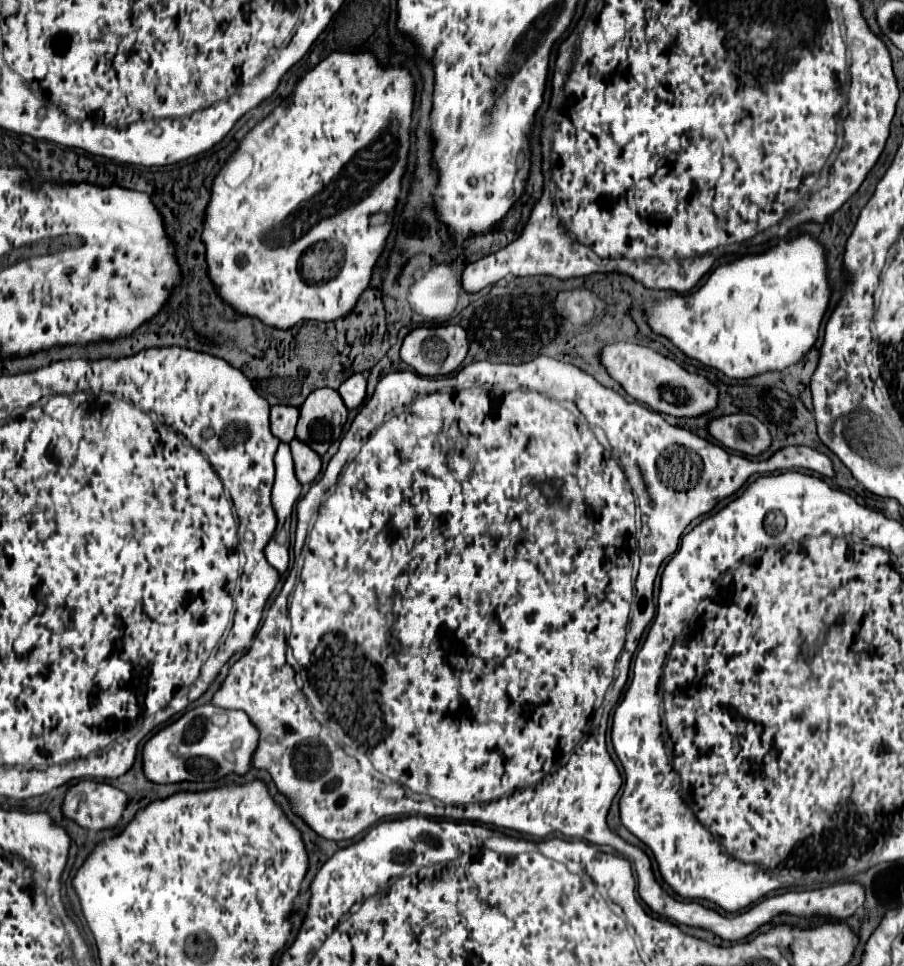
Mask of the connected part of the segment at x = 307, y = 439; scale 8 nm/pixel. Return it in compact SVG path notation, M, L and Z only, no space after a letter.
M316 389L300 407L296 439L310 445L318 455L324 455L328 447L340 437L346 417L348 409L338 391Z

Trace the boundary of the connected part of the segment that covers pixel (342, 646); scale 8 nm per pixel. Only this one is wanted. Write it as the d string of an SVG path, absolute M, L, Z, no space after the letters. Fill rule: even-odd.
M539 355L539 356L538 356L538 357L536 357L536 358L535 358L535 359L533 359L533 360L532 360L532 361L529 361L529 362L527 362L527 363L521 363L521 364L512 364L512 363L490 363L490 361L477 361L477 362L474 362L474 363L471 363L471 364L469 364L469 365L467 365L467 366L465 366L465 367L463 367L463 368L461 368L461 369L460 369L460 370L459 370L459 371L458 371L458 372L457 372L457 373L456 373L456 375L454 375L454 376L453 376L453 377L448 377L448 379L441 379L441 378L431 378L431 377L424 377L424 376L423 376L423 377L419 377L419 376L420 376L420 375L416 375L416 373L412 373L412 371L398 371L398 373L388 373L388 375L384 375L384 377L382 377L382 379L380 379L380 383L378 383L378 384L377 384L377 386L376 386L376 389L375 389L375 391L374 391L374 394L373 394L373 396L372 396L372 398L371 398L371 399L370 399L370 400L369 400L369 401L368 401L368 403L365 403L365 404L364 404L364 407L363 407L363 408L361 408L361 410L360 410L360 411L359 411L359 413L358 413L358 414L357 414L357 416L356 416L356 417L355 417L355 419L354 419L354 420L353 420L353 422L352 422L352 423L351 423L351 426L350 426L350 428L349 428L349 430L348 430L348 432L347 432L347 433L346 433L346 434L345 434L345 435L344 435L344 437L343 437L343 438L342 438L342 439L341 439L341 441L340 441L340 446L339 446L339 449L338 449L338 451L337 451L337 453L336 453L336 454L335 454L335 455L334 455L334 456L333 456L333 457L332 457L332 458L331 458L331 460L330 460L330 461L329 461L329 463L328 463L328 465L327 465L327 467L326 467L326 469L325 469L325 470L324 470L324 471L323 471L323 473L322 473L322 474L323 474L323 476L322 476L322 477L321 477L321 479L319 479L319 480L318 480L318 481L316 481L316 482L315 482L315 483L314 483L314 484L313 484L313 486L312 486L312 487L311 487L311 488L310 488L310 490L309 490L309 491L308 491L308 492L307 492L307 493L306 493L306 495L305 495L305 496L304 496L304 497L303 497L303 498L302 498L302 499L301 499L301 500L300 500L300 501L299 501L299 502L298 502L298 503L297 503L297 506L296 506L296 511L297 511L297 525L296 525L296 532L295 532L295 542L294 542L294 564L293 564L293 568L291 568L291 569L290 569L290 570L289 570L289 574L288 574L288 576L287 576L287 578L286 578L286 580L285 580L285 582L284 582L284 584L283 584L283 586L282 586L282 589L281 589L281 591L280 591L280 592L281 592L281 593L279 593L279 594L278 594L278 601L276 601L276 603L272 603L272 607L270 607L270 609L268 609L268 615L266 615L266 619L264 619L264 623L262 623L262 627L260 627L260 631L258 631L258 633L256 633L256 635L254 635L254 639L252 639L252 645L250 645L250 647L248 647L248 651L246 651L246 653L242 653L242 655L240 655L240 659L236 659L236 661L234 661L234 663L232 663L232 665L230 665L230 669L228 669L228 675L226 675L226 677L224 677L224 681L222 681L222 685L220 685L220 689L218 689L218 691L216 691L216 693L214 693L214 696L213 696L213 698L212 698L212 700L211 700L211 701L210 701L210 703L212 703L212 705L215 705L215 706L216 706L216 707L220 707L220 708L222 708L222 709L242 709L242 711L244 711L244 713L248 713L248 717L250 717L250 721L252 721L252 723L254 723L254 727L256 727L256 729L258 729L258 733L260 733L260 737L258 737L258 745L256 745L256 751L254 751L254 755L252 755L252 763L254 763L254 765L256 765L256 767L258 767L258 769L266 769L266 771L270 771L270 775L272 775L272 779L274 779L274 783L276 783L276 787L278 787L278 789L280 789L280 791L282 791L282 793L284 793L284 795L288 795L288 797L290 797L290 801L292 801L292 807L294 807L294 811L296 811L296 813L298 813L298 815L300 815L300 817L302 817L302 819L304 819L304 821L306 821L306 823L308 823L308 825L310 825L310 827L312 827L312 829L314 829L314 831L316 831L316 833L318 833L318 835L320 835L320 837L324 837L324 839L334 839L334 841L342 841L342 839L352 839L352 837L356 837L356 835L358 835L358 833L362 833L362 831L364 831L364 829L368 829L368 827L370 827L370 825L374 825L374 823L376 823L376 821L380 821L380 819L384 819L384 817L398 817L398 815L412 815L412 813L414 813L414 815L418 815L418 814L420 814L420 815L425 815L425 816L429 816L429 817L442 817L442 819L466 819L466 821L482 821L482 823L488 823L488 825L496 825L496 827L508 827L508 829L514 829L514 831L520 831L520 833L526 833L526 835L534 835L534 837L546 837L546 835L550 835L550 833L564 833L564 835L566 835L566 837L576 837L576 839L579 839L579 840L582 840L582 841L590 841L590 843L591 843L591 844L594 844L594 845L599 845L599 846L603 846L603 845L608 845L608 846L610 846L610 847L614 847L614 849L616 849L616 851L618 851L618 853L620 853L620 855L624 855L624 857L626 857L626 859L630 859L630 862L631 862L631 863L632 863L632 865L633 865L633 868L634 868L634 863L635 863L635 866L636 866L636 875L638 875L638 895L640 895L640 897L642 897L642 901L644 901L644 903L646 903L646 905L648 905L648 907L650 907L650 909L652 909L652 911L654 911L654 913L658 913L658 915L660 915L660 917L664 917L664 919L668 919L668 921L672 921L672 923L678 923L678 925L688 925L688 927L700 927L700 929L706 929L706 931L712 931L712 933L714 933L714 935L716 935L716 937L720 937L720 939L724 939L724 941L740 941L740 939L746 939L746 937L748 937L748 935L752 935L752 933L754 933L754 931L756 931L756 929L760 929L760 927L762 927L762 925L766 925L766 923L770 923L770 921L772 921L772 919L774 919L774 917L776 917L776 915L782 915L782 913L788 913L788 915L794 915L794 917L818 917L818 915L820 915L820 917L828 917L828 919L836 919L836 921L842 921L842 919L848 919L848 917L850 917L850 915L852 915L852 913L854 913L854 911L856 911L856 909L858 909L858 907L860 907L860 905L862 905L862 903L864 903L864 887L862 887L862 885L860 885L860 883L838 883L838 885L829 885L829 886L827 886L827 887L824 887L824 888L821 888L821 889L814 889L814 890L806 890L806 891L794 891L794 890L791 890L791 891L790 891L790 890L789 890L789 891L786 891L786 893L782 893L782 895L774 895L774 897L768 897L768 899L764 899L764 901L762 901L762 903L758 903L758 905L754 905L754 907L752 907L752 909L750 909L750 911L744 911L744 913L738 913L738 915L730 915L730 917L726 917L726 915L720 915L720 913L716 913L716 911L712 911L712 909L706 909L706 907L702 907L702 905L700 905L700 903L694 903L694 901L676 901L676 899L674 899L674 897L670 897L670 895L668 895L668 893L666 893L666 891L664 891L664 889L662 889L662 887L660 887L660 883L658 883L658 881L656 881L656 879L654 879L654 873L652 873L652 867L650 867L650 857L648 857L648 855L646 855L646 853L644 853L644 851L642 851L642 849L640 849L640 847L634 847L634 845L630 845L630 843L626 843L626 841L624 841L624 839L620 839L620 837L618 837L618 835L614 835L614 833L612 833L612 831L610 831L610 829L608 829L608 825L606 825L606 813L608 813L608 809L610 809L610 803L612 803L612 799L614 799L614 795L616 795L616 793L618 793L618 789L620 789L620 785L622 785L622 779L620 779L620 773L618 773L618 769L616 769L616 765L614 765L614 763L612 763L612 759L610 759L610 755L608 755L608 751L606 751L606 730L607 730L607 724L608 724L608 717L609 717L609 713L610 713L610 710L612 710L612 709L613 709L613 708L614 708L614 707L615 707L615 706L616 706L616 705L617 705L617 702L618 702L618 700L619 700L619 699L620 699L620 696L621 696L621 692L622 692L622 690L623 690L623 688L624 688L624 686L625 686L625 684L626 684L626 682L627 682L627 679L628 679L628 667L630 667L630 659L632 659L632 653L634 653L634 651L636 651L636 647L638 647L638 643L640 643L640 637L642 637L642 633L644 633L644 629L646 629L646 625L648 625L648 623L650 623L650 621L652 621L652 617L654 617L654 599L652 599L652 593L654 593L654 591L652 591L652 589L654 589L654 579L656 579L656 573L658 573L658 569L660 569L660 565L662 565L662 561L664 561L664 559L666 559L666 557L670 557L670 555L672 555L672 553L674 553L674 551L676 551L676 549L678 549L678 545L680 545L680 535L682 535L682 533L684 533L684 529L686 529L686 527L688 527L688 525L690 525L690 521L694 521L694 519L696 519L696 517L700 517L700 515L704 515L704 513L708 513L708 511L710 511L710 509L712 509L712 507L714 507L714 505L716 505L716 503L718 503L718 501L720 501L720 499L724 499L724 497L730 497L730 495L734 495L734 493L736 493L736 491L738 491L738 489L740 489L740 487L742 487L742 485L744 485L744 483L746 483L746 481L748 481L748 477L750 477L750 475L754 475L754 473L772 473L772 471L780 471L780 469L810 469L810 471L816 471L816 473L820 473L820 475L826 475L826 477L834 477L834 469L832 469L832 461L830 461L830 459L828 459L828 457L826 457L826 455L824 455L824 453L820 453L820 451L816 451L816 449L810 449L810 447L806 447L806 445L788 445L788 447L782 447L782 449L780 449L780 451L776 451L776 453L774 453L774 455L772 455L772 457L768 457L768 459L764 459L764 461L752 461L752 459L748 459L748 457L744 457L744 455L736 455L736 453L728 453L728 451L726 451L726 449L724 449L724 447L720 447L720 445L714 445L714 443L710 443L710 441L706 441L706 439L700 439L700 437L698 437L698 435L694 435L694 433L690 433L690 431L688 431L688 429L682 429L682 427L676 427L676 425L670 425L670 423L668 423L668 421L666 421L666 419L664 419L664 417L662 417L662 415L660 415L660 413L656 413L656 411L652 411L652 409L648 409L648 407L644 407L644 405L640 405L640 403L636 403L636 401L626 401L626 399L624 399L624 397L622 397L622 395L618 395L618 393L616 393L616 391L612 391L612 389L608 389L608 387L604 387L604 385L600 385L600 383L598 383L598 381L596 381L596 379L592 379L592 377L590 377L590 375L586 375L586 373L584 373L584 371L580 371L580 369L578 369L578 367L574 367L574 365L570 365L570 363L562 363L562 361L558 361L558 360L555 360L555 359L553 359L553 358L550 358L550 357L546 357L546 356L544 356L544 355ZM620 461L636 461L636 465L638 465L638 467L640 467L640 471L642 471L642 477L644 477L644 485L646 485L646 491L648 491L648 497L650 497L650 501L648 501L648 505L646 505L646 507L644 507L644 509L642 509L642 511L640 511L640 507L638 507L638 501L636 501L636 497L632 497L632 487L630 487L630 483L628 483L628 479L624 479L624 477L626 477L626 475L624 475L624 471L622 471L622 465L620 465ZM636 539L637 539L637 547L638 547L638 548L639 548L639 550L640 550L640 553L641 553L641 556L640 556L640 567L639 567L639 569L638 569L638 577L636 577L636 578L634 578L634 577L633 577L633 573L632 573L632 570L633 570L633 566L632 566L632 559L630 559L630 553L632 553L632 549L634 549L634 545L636 545ZM297 661L298 661L298 665L300 665L300 667L302 667L302 669L304 669L304 671L306 671L306 675L308 675L308 683L310 683L310 687L312 687L312 689L314 689L314 691L316 691L316 695L318 695L318 697L320 697L320 701L322 701L322 707L324 707L324 709L322 709L322 711L320 711L320 713L322 713L322 715L320 715L320 718L314 718L314 717L312 717L312 709L310 709L310 705L308 705L308 701L306 701L306 697L304 697L304 693L302 693L302 691L300 691L300 689L298 689L298 685L296 685L296 683L294 683L294 680L295 680L295 677L296 677L296 675L297 675L297 674L296 674L296 671L295 671L295 669L294 669L294 668L293 668L293 665L292 665L292 663L291 663L291 662L297 662ZM350 731L352 731L352 735L364 735L364 737L370 737L370 747L368 747L368 746L367 746L367 745L362 745L362 744L360 744L360 743L359 743L359 742L358 742L358 741L356 741L356 739L354 739L354 737L352 737L352 736L350 736ZM591 731L592 731L592 735L588 735L588 737L586 737L586 741L584 741L584 743L582 743L582 745L580 745L580 749L578 749L578 751L574 751L574 749L576 749L576 745L578 745L578 743L580 743L580 739L582 739L582 737L584 737L584 735L586 735L586 734L587 734L587 733L588 733L588 732L591 732ZM562 755L568 755L568 757L570 757L570 759L568 759L568 761L566 761L566 763L564 763L564 765L562 765L562 767L558 767L558 765L556 765L556 761L558 761L558 757L562 757Z

